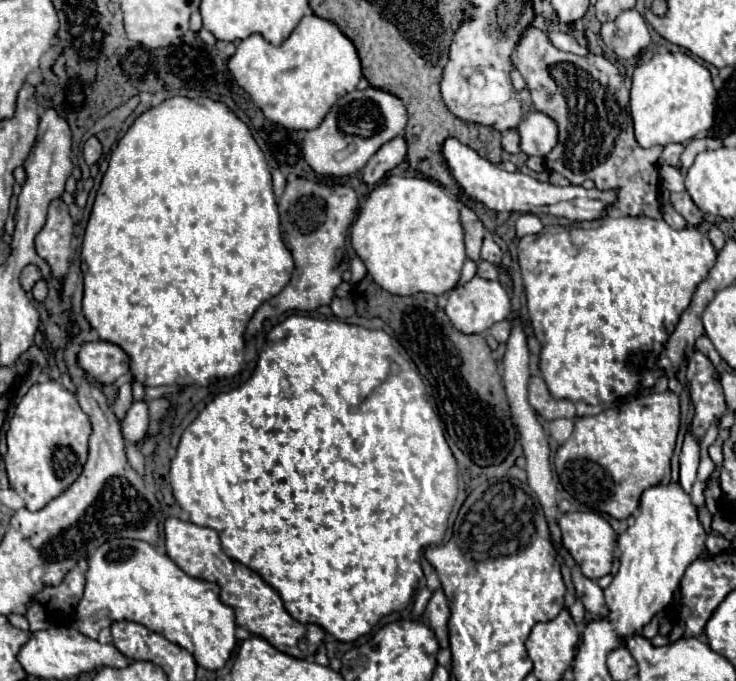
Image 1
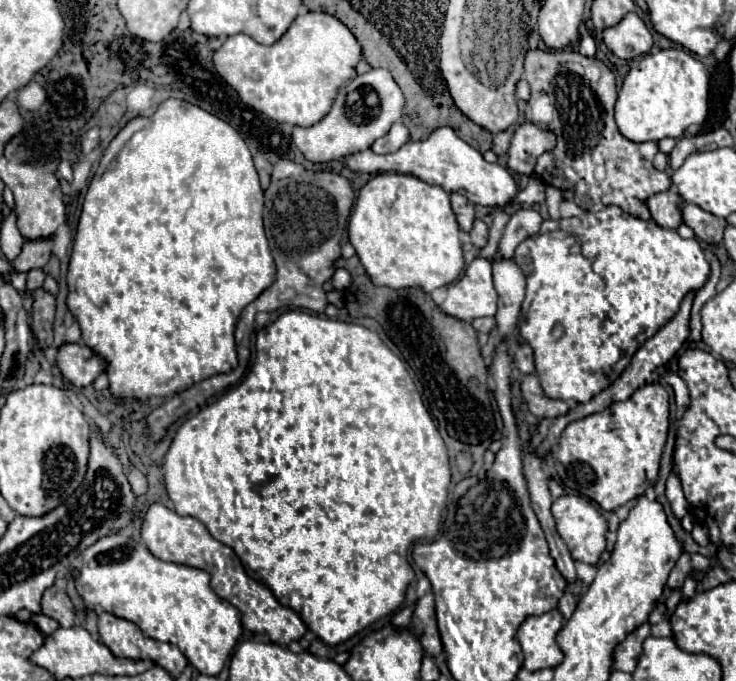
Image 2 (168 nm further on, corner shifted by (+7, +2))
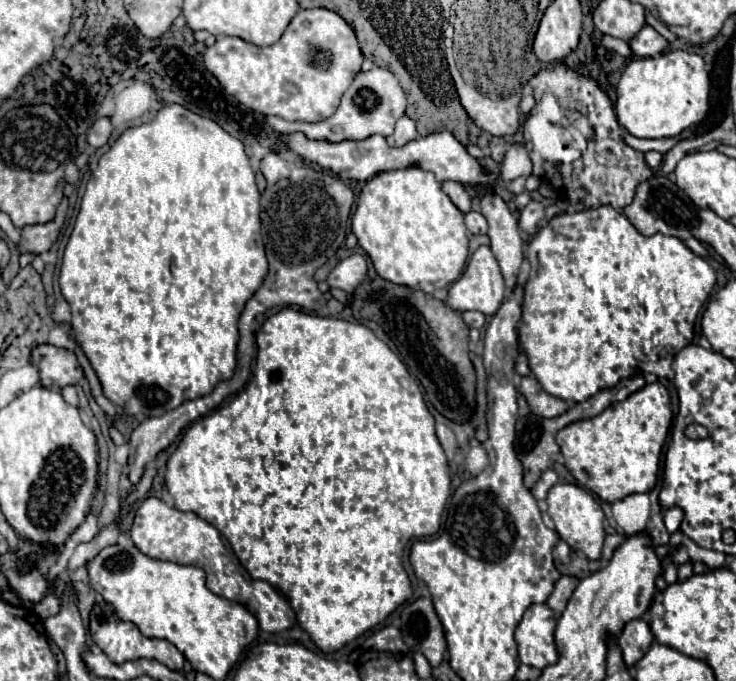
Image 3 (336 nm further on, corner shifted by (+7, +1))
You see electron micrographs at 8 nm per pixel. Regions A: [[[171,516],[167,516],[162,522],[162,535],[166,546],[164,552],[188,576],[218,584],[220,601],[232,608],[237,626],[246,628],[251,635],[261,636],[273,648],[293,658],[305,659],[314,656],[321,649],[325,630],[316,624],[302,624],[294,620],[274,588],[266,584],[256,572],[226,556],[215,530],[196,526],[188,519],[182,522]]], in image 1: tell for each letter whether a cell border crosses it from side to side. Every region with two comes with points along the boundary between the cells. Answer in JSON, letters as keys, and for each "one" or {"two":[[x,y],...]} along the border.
{"A":"one"}

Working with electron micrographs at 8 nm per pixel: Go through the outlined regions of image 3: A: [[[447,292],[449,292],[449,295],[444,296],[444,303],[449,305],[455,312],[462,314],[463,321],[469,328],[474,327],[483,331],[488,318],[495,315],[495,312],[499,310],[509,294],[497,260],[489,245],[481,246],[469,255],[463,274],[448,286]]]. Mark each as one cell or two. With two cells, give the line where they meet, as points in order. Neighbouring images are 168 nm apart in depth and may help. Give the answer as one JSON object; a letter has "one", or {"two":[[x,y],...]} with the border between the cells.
{"A":{"two":[[461,313],[465,310],[477,310],[487,318]]}}

